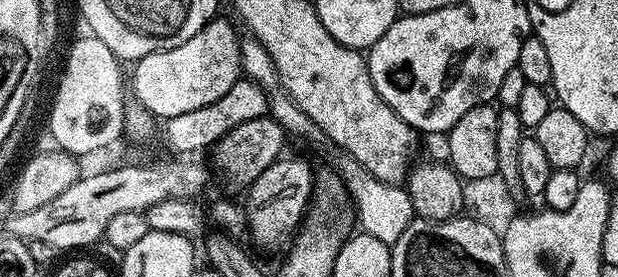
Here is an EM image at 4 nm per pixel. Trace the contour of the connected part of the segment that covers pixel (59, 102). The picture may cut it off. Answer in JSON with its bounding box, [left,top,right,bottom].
[46,40,126,156]

